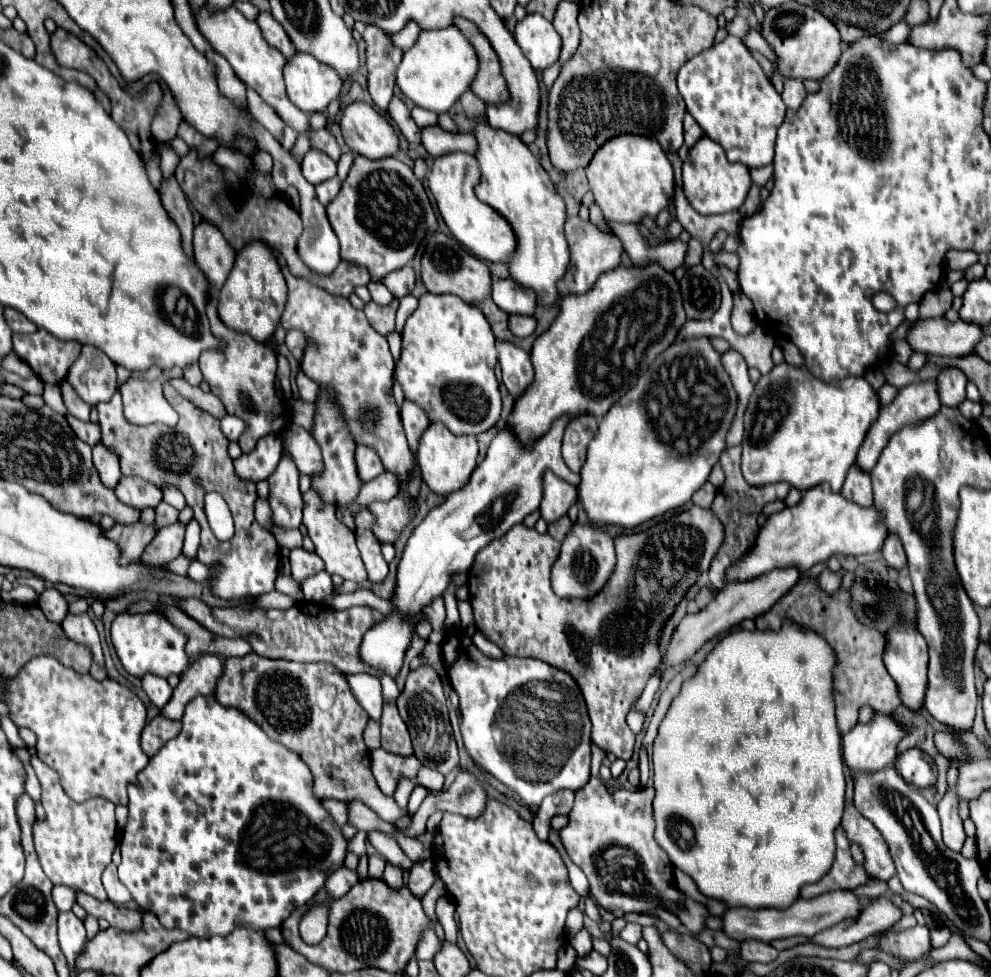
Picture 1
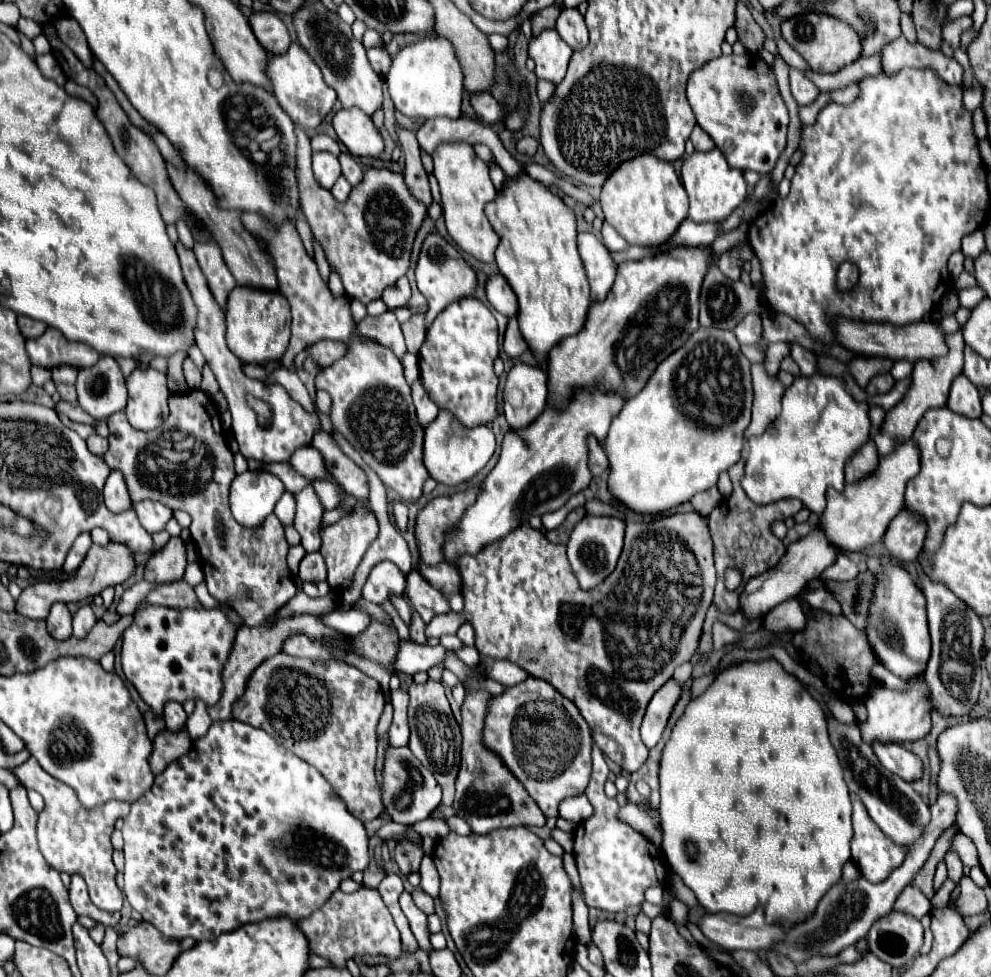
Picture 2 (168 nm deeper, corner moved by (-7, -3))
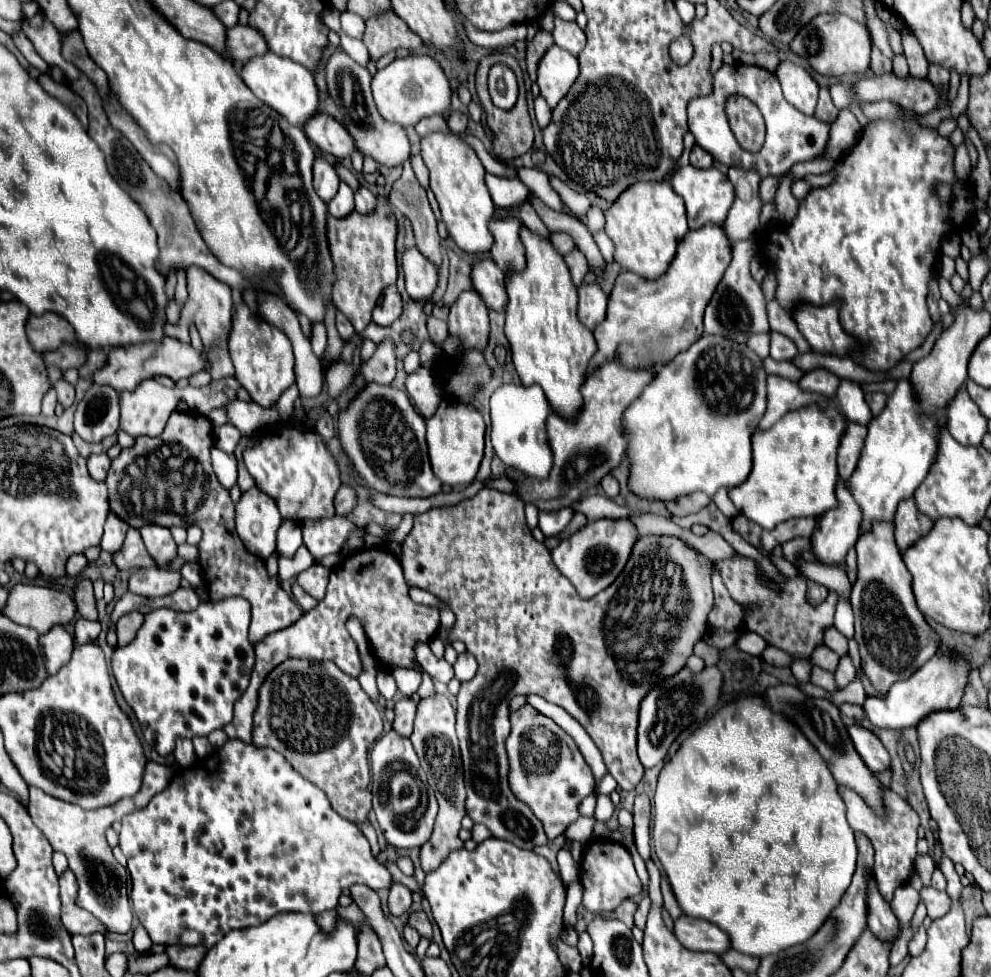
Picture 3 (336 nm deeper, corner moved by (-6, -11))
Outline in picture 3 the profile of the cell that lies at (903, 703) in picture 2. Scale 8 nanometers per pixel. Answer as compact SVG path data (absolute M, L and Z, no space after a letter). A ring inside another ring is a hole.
M939 651L909 679L893 683L885 699L867 697L863 709L871 719L871 723L877 727L887 727L893 731L901 727L917 727L919 721L933 711L959 707L965 695L965 687L969 685L969 673L971 673L971 663L961 651Z

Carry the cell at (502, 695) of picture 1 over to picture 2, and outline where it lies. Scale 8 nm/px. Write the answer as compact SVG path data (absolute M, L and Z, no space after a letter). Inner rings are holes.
M528 675L524 683L518 683L518 687L504 687L504 695L492 695L488 699L488 715L484 717L482 741L488 749L500 755L508 769L512 769L512 775L516 775L546 817L558 817L558 803L566 797L582 795L588 787L592 775L592 731L578 707L570 699L562 697L548 681Z

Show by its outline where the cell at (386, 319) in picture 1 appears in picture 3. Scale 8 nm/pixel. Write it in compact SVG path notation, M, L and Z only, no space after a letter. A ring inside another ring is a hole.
M383 341L377 347L375 355L361 365L361 373L369 383L389 385L395 377L395 363L397 363L397 355L391 341Z

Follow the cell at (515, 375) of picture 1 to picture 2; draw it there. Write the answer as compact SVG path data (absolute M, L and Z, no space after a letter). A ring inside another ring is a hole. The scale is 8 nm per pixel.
M516 363L504 385L504 415L510 429L530 425L546 407L546 371L536 365Z

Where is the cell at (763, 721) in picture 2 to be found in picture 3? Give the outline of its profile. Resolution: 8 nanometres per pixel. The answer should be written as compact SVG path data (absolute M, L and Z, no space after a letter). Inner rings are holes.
M745 697L739 699L739 703L723 705L689 739L683 741L683 745L667 761L659 775L657 791L653 797L653 809L653 847L669 877L679 907L687 917L699 917L721 927L729 935L731 949L751 957L767 957L779 953L787 947L793 947L795 943L805 943L811 935L815 935L815 931L825 923L827 915L831 915L831 909L839 905L839 899L847 891L851 877L855 873L857 847L853 831L845 819L845 803L837 793L837 783L831 771L823 763L821 755L817 755L815 747L811 747L807 737L783 715L775 715L773 711L769 711L769 707L759 697Z

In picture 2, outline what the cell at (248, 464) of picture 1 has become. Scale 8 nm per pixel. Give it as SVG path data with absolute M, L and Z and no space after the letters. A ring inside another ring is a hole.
M244 471L234 477L230 487L230 509L238 523L258 527L266 515L272 513L276 501L282 497L282 481L268 471Z

